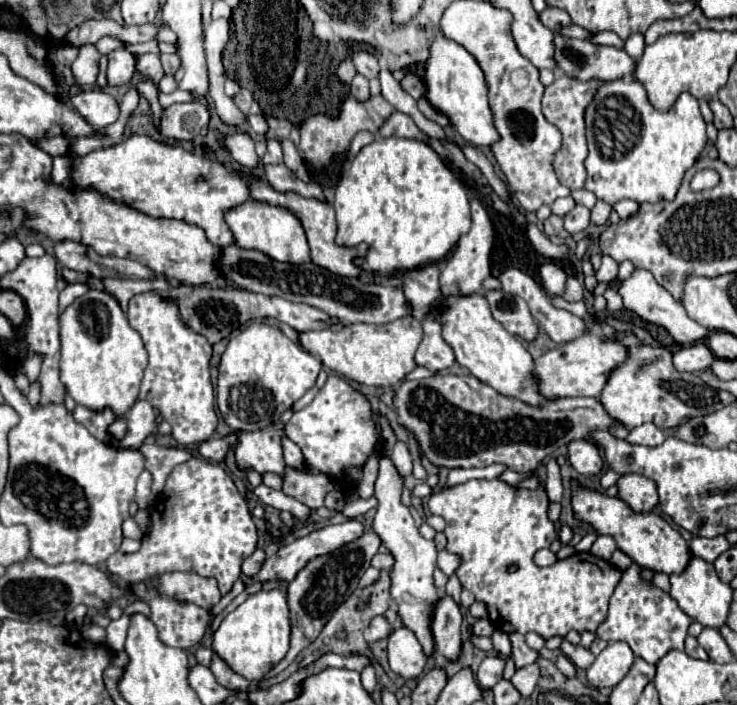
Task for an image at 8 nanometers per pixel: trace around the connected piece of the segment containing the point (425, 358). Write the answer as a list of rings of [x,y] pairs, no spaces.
[[[433,307],[425,315],[425,319],[423,319],[425,335],[423,335],[423,341],[421,341],[417,355],[415,355],[417,365],[423,365],[423,367],[437,371],[437,373],[443,369],[449,369],[455,363],[453,349],[441,337],[439,315],[441,315],[441,307]]]

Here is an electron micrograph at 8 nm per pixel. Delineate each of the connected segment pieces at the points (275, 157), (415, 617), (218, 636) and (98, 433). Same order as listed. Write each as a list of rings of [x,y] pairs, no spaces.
[[[267,139],[267,153],[263,157],[263,163],[281,163],[281,161],[283,161],[281,143],[277,139]]]
[[[379,451],[379,477],[375,481],[375,497],[379,501],[377,515],[373,521],[373,531],[381,537],[383,545],[393,553],[395,565],[391,569],[391,597],[399,603],[401,623],[411,629],[423,645],[425,655],[433,653],[433,635],[429,629],[433,603],[439,599],[437,587],[433,585],[433,569],[437,563],[438,551],[433,541],[427,541],[419,535],[411,511],[401,501],[403,493],[403,477],[399,475],[391,457]]]
[[[279,589],[259,591],[247,597],[237,609],[225,615],[219,629],[213,633],[213,651],[241,677],[259,681],[277,665],[289,649],[289,609],[285,595]]]
[[[77,405],[77,409],[73,411],[73,417],[75,421],[79,421],[81,425],[85,425],[89,429],[89,433],[93,437],[97,437],[99,441],[103,441],[107,437],[107,429],[111,423],[115,423],[119,417],[107,407],[107,409],[101,409],[101,411],[93,411],[89,407],[83,407],[83,405]]]

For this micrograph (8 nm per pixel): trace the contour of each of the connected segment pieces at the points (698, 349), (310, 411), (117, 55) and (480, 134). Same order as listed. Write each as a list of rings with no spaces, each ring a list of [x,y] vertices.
[[[695,343],[691,347],[679,349],[673,355],[673,365],[677,371],[691,371],[691,373],[699,373],[699,371],[707,371],[711,369],[713,361],[717,357],[713,355],[713,351],[705,345],[705,343]]]
[[[329,375],[325,387],[317,393],[317,397],[305,409],[293,413],[293,417],[285,425],[285,435],[301,449],[305,459],[303,471],[309,475],[323,473],[331,477],[341,485],[345,495],[353,489],[345,471],[351,467],[363,469],[369,455],[375,451],[379,437],[371,421],[369,401],[337,375]]]
[[[115,49],[107,55],[107,83],[111,87],[127,85],[133,77],[133,55],[125,49]]]
[[[437,35],[431,43],[431,55],[425,63],[425,97],[427,101],[449,117],[451,125],[459,131],[459,135],[475,145],[475,147],[489,147],[499,139],[493,127],[493,113],[487,101],[487,85],[483,79],[483,71],[479,69],[477,61],[469,51],[465,51],[459,43]]]

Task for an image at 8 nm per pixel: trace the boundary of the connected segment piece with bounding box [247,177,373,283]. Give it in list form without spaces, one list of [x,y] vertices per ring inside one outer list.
[[[251,177],[247,181],[249,185],[249,197],[253,201],[263,201],[263,203],[269,203],[269,205],[275,205],[275,207],[283,207],[283,209],[289,209],[303,225],[305,233],[307,233],[307,241],[309,241],[309,249],[311,249],[311,261],[315,265],[321,265],[323,269],[329,269],[331,273],[337,273],[337,275],[343,275],[343,277],[359,277],[363,283],[371,283],[371,275],[359,267],[353,265],[353,257],[355,255],[363,255],[367,251],[367,245],[359,245],[357,249],[345,249],[345,247],[339,247],[335,245],[335,235],[337,235],[337,223],[335,223],[335,209],[325,203],[325,201],[319,201],[319,199],[307,199],[307,197],[301,197],[299,193],[277,193],[277,189],[273,189],[269,183],[265,183],[263,179],[259,177]]]

